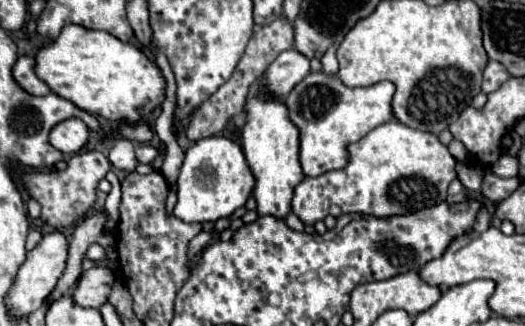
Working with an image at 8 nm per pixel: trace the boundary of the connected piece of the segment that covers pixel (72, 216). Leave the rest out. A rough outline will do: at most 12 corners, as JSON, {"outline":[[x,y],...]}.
{"outline":[[81,152],[67,170],[23,172],[41,220],[65,230],[97,200],[109,170],[101,152]]}

